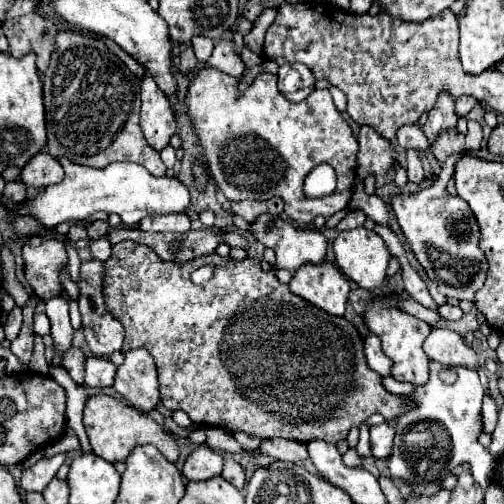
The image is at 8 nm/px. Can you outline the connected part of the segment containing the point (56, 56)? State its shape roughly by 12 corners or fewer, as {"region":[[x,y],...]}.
{"region":[[58,32],[42,76],[48,152],[164,176],[140,80],[92,34]]}

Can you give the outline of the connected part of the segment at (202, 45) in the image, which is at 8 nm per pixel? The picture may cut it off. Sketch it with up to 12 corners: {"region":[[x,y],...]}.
{"region":[[192,38],[198,62],[212,56],[214,42],[210,38]]}

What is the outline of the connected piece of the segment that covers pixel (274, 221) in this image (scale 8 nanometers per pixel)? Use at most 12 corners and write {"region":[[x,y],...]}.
{"region":[[264,214],[252,234],[276,252],[276,268],[322,264],[326,238]]}

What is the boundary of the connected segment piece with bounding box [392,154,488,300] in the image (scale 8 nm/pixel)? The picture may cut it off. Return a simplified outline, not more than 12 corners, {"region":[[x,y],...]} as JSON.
{"region":[[436,182],[392,198],[412,252],[446,298],[474,300],[488,272],[476,218]]}

